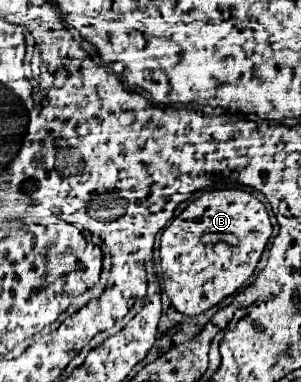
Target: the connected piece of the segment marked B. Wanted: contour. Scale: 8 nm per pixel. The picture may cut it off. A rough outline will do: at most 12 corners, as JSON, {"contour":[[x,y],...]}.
{"contour":[[244,189],[204,191],[160,237],[194,317],[236,293],[272,235]]}

